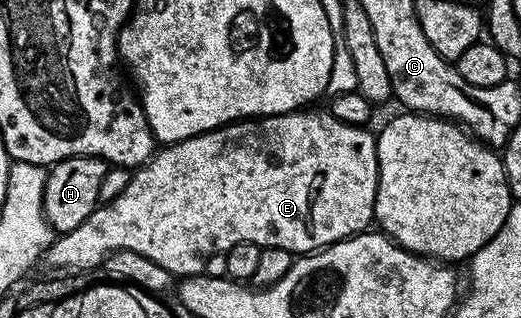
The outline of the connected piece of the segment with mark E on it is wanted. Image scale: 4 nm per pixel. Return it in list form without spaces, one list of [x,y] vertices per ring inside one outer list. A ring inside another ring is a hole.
[[[302,108],[288,114],[271,114],[260,120],[238,120],[227,126],[196,134],[182,142],[162,145],[144,166],[138,166],[130,173],[133,175],[130,176],[129,183],[109,203],[106,201],[98,205],[91,216],[87,216],[87,220],[79,224],[79,228],[54,237],[43,259],[44,265],[58,266],[61,269],[58,271],[61,272],[93,270],[104,263],[105,255],[111,251],[130,250],[139,252],[139,256],[147,256],[147,260],[155,260],[155,264],[167,268],[171,275],[188,276],[202,273],[212,254],[224,254],[240,242],[250,242],[262,248],[274,246],[288,250],[294,256],[304,256],[342,242],[344,238],[352,238],[354,234],[368,231],[374,221],[373,209],[377,199],[377,139],[374,131],[369,131],[365,126],[343,124],[343,120],[339,120],[333,113],[325,111],[324,114],[321,110],[313,109],[317,108]]]

